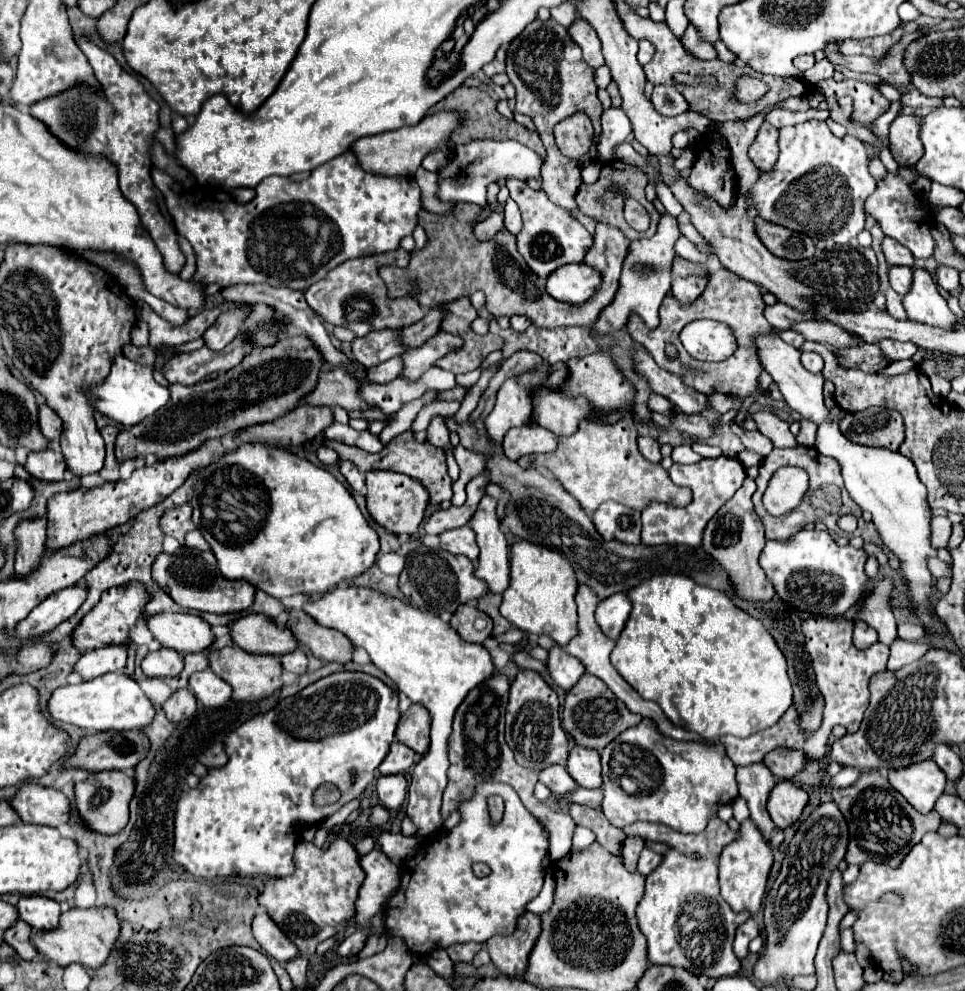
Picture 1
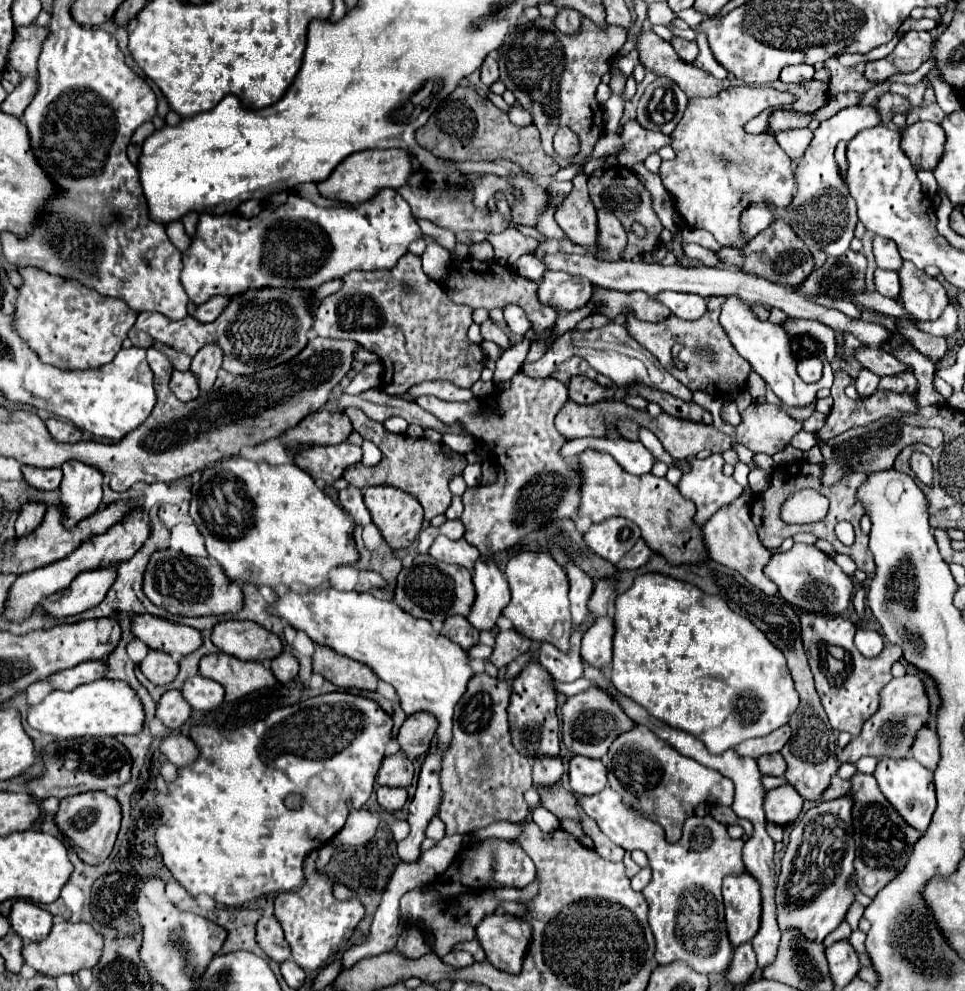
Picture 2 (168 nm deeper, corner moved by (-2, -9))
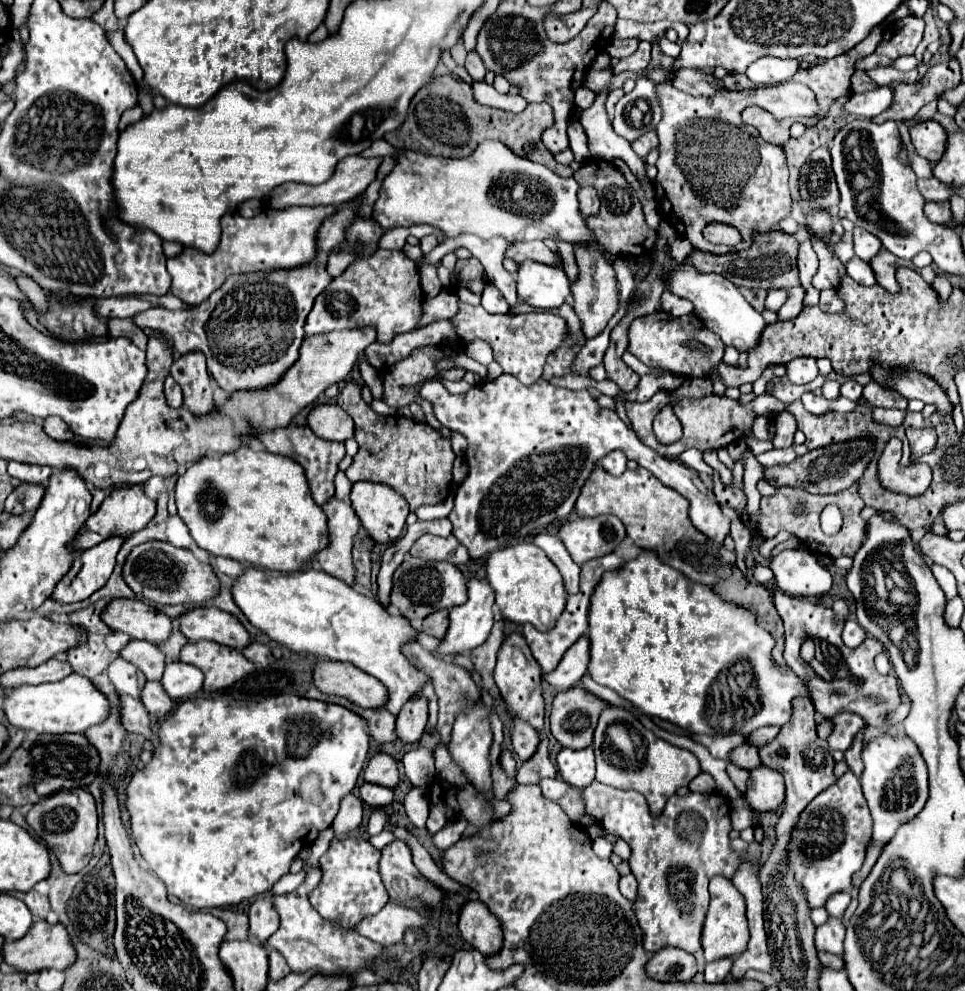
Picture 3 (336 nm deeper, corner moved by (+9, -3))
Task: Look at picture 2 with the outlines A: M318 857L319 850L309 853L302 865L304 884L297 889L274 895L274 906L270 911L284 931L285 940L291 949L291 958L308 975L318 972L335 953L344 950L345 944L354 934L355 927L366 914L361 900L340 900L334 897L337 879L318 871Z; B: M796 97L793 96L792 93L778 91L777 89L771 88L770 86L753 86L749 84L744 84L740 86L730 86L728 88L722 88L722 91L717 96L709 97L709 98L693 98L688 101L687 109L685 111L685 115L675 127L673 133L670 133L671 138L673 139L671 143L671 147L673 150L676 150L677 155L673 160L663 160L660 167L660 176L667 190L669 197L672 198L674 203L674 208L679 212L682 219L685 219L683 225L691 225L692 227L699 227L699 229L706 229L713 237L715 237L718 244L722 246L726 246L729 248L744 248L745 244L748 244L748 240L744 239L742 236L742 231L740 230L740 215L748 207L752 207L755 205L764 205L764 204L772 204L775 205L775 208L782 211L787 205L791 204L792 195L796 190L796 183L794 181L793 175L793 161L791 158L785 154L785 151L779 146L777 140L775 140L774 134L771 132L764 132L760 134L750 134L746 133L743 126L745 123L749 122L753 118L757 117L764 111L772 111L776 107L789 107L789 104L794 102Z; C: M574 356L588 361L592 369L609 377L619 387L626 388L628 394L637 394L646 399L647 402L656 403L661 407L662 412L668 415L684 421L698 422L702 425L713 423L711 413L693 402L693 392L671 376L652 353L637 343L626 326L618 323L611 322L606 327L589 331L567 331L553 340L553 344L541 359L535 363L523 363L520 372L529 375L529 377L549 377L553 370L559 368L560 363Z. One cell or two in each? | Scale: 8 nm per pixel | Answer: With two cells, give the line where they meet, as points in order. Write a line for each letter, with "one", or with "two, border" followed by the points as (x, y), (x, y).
A: one
B: one
C: two, border (626, 388), (640, 383), (668, 392), (686, 402), (692, 402)

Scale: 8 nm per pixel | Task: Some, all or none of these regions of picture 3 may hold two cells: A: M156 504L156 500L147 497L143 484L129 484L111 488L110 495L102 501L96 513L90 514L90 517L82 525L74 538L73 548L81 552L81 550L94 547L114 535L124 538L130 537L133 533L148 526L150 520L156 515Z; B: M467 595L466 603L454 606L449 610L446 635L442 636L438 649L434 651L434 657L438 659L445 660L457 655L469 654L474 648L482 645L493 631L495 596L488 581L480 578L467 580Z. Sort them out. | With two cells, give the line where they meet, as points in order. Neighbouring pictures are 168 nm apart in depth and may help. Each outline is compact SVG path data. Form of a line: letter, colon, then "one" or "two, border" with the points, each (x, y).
A: one
B: one

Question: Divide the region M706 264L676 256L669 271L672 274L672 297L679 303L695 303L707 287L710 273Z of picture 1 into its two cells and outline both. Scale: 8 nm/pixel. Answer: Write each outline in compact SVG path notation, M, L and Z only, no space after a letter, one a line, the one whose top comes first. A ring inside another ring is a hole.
M676 256L675 260L672 260L669 271L674 279L686 279L689 276L709 277L710 273L707 269L704 263L691 262L691 260Z
M689 276L686 279L672 279L672 297L679 303L695 303L707 287L709 277Z

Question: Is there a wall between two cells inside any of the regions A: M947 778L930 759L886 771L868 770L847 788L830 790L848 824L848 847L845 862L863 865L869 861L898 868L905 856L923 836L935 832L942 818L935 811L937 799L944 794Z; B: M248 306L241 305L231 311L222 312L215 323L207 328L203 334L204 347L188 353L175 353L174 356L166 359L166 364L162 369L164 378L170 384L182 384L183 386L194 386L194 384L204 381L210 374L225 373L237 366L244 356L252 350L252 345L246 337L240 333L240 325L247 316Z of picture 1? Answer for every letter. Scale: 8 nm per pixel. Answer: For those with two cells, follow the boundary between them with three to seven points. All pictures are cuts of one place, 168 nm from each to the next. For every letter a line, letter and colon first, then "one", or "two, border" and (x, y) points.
A: two, border (887, 772), (888, 782), (918, 811), (927, 813), (933, 808)
B: two, border (240, 333), (219, 350), (204, 347)

